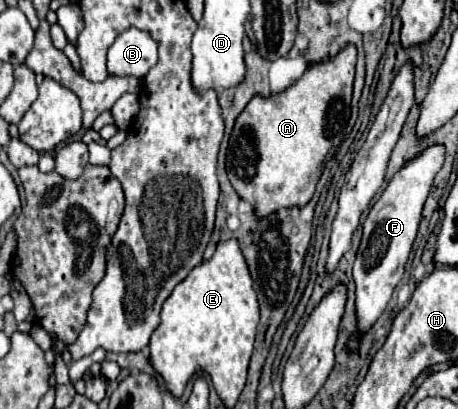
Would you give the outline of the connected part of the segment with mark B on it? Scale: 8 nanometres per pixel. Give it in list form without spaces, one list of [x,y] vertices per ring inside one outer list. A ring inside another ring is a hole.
[[[126,29],[108,49],[108,75],[146,77],[158,61],[158,45],[146,31]]]

